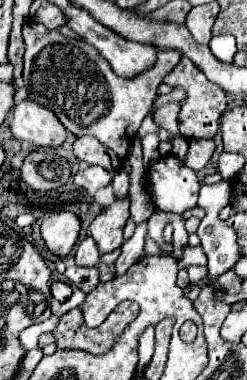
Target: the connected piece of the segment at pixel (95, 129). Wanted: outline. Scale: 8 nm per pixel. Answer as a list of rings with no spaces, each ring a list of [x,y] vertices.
[[[25,22],[23,40],[23,80],[29,92],[29,100],[55,112],[61,124],[75,136],[99,138],[121,160],[125,160],[139,124],[151,112],[161,78],[181,60],[177,50],[157,50],[157,62],[153,68],[141,72],[135,78],[123,78],[113,72],[111,64],[93,46],[75,38],[65,38],[55,30],[47,30],[39,22]]]

